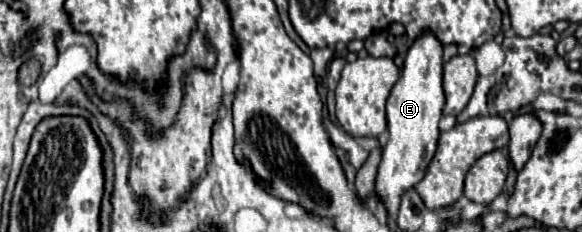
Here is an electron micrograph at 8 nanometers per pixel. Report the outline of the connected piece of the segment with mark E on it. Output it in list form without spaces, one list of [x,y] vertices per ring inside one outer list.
[[[425,30],[407,50],[401,76],[387,100],[389,142],[377,172],[375,192],[383,200],[389,214],[397,214],[401,194],[413,188],[423,176],[435,154],[439,140],[439,118],[445,104],[443,94],[443,46],[431,30]]]

